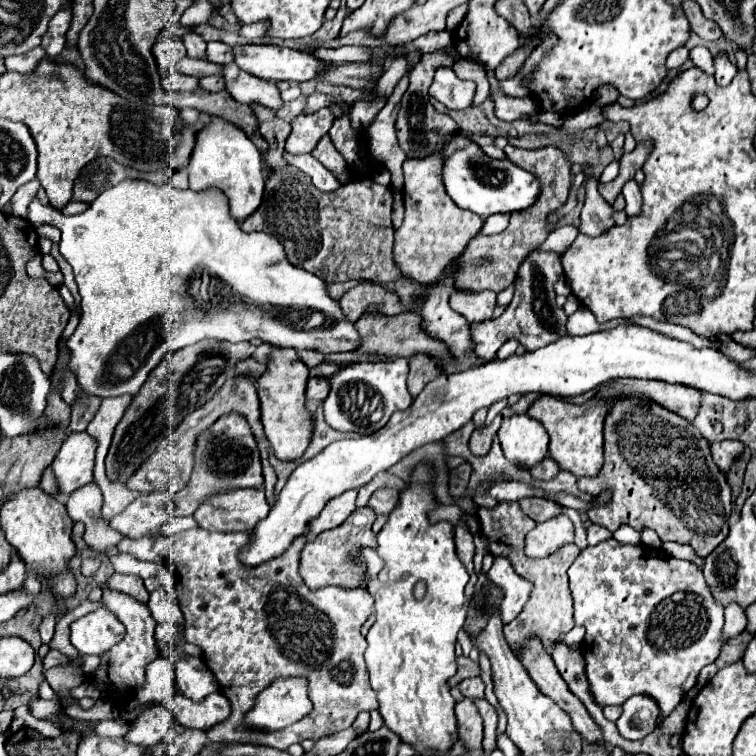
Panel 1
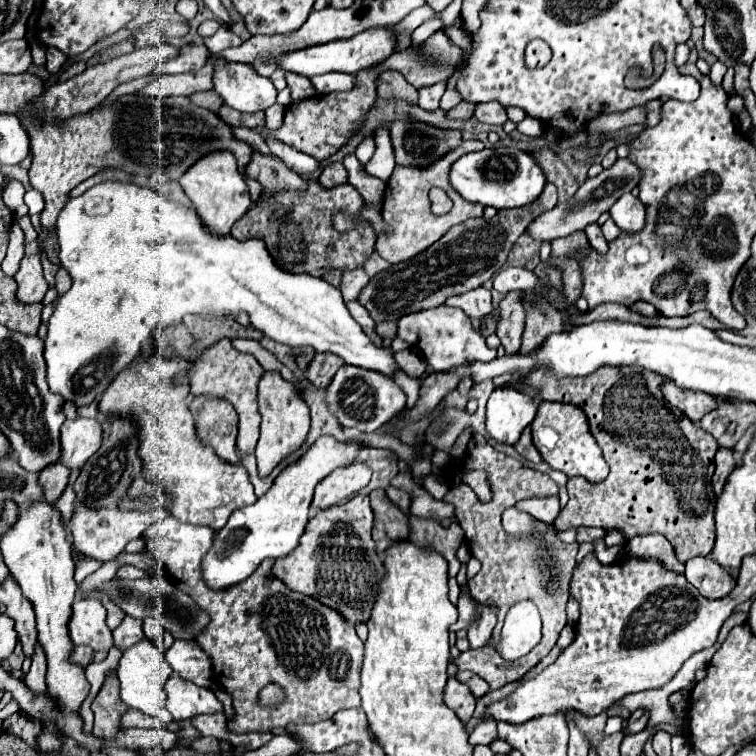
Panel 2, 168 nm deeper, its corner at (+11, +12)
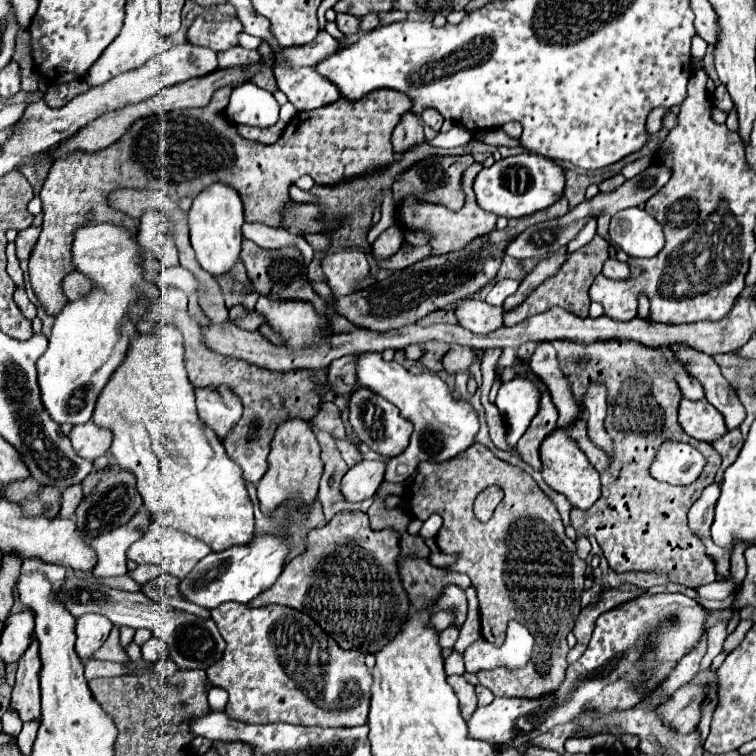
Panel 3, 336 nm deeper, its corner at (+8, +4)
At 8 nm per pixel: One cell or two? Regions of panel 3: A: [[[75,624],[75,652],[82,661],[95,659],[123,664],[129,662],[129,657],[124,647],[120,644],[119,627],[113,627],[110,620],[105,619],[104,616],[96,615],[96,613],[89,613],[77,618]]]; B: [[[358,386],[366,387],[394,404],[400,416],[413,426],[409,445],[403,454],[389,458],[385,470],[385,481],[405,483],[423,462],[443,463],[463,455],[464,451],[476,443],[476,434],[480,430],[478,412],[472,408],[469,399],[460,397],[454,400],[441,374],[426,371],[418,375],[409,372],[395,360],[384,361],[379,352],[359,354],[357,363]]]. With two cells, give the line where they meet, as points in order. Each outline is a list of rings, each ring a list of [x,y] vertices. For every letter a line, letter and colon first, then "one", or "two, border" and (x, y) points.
A: two, border (113, 627), (103, 644), (91, 658)
B: one

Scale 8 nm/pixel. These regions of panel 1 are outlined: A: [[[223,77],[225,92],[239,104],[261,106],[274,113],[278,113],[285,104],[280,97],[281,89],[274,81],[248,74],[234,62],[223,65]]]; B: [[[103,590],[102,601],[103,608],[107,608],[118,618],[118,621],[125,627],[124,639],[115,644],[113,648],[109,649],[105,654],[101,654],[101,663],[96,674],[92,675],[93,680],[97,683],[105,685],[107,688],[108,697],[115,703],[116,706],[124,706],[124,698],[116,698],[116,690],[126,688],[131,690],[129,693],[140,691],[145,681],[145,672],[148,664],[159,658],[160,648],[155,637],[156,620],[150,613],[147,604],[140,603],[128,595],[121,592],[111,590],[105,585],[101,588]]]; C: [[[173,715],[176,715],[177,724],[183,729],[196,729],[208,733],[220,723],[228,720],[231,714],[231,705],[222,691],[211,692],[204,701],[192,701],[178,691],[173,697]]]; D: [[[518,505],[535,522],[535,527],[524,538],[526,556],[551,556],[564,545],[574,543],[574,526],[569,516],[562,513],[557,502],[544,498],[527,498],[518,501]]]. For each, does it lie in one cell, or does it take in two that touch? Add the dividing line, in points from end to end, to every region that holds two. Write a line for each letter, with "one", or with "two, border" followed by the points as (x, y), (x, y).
A: one
B: one
C: one
D: two, border (562, 514), (548, 519), (535, 523)

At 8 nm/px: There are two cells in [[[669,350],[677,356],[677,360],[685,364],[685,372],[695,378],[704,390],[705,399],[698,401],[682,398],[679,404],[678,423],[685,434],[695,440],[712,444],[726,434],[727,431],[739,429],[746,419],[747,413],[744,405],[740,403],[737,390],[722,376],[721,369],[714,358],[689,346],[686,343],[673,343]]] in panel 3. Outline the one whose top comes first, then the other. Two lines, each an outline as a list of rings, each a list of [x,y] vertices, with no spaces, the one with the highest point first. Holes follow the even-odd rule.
[[[686,343],[670,344],[669,350],[685,364],[685,372],[702,384],[705,400],[722,414],[727,431],[739,429],[746,419],[746,410],[740,403],[737,390],[722,376],[714,358]]]
[[[682,398],[679,404],[678,423],[685,434],[695,440],[712,444],[727,432],[722,414],[707,400],[688,400]]]

